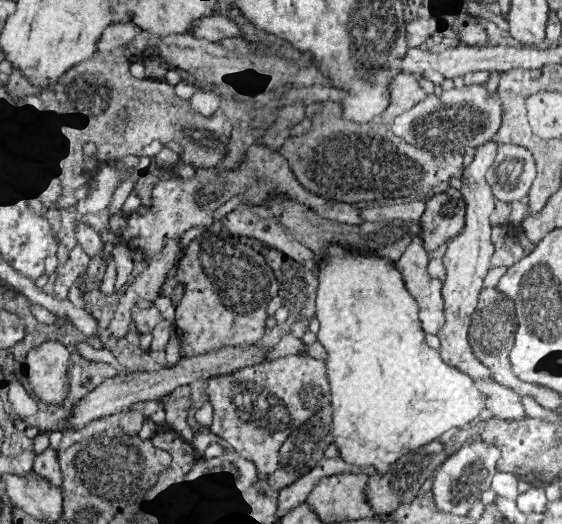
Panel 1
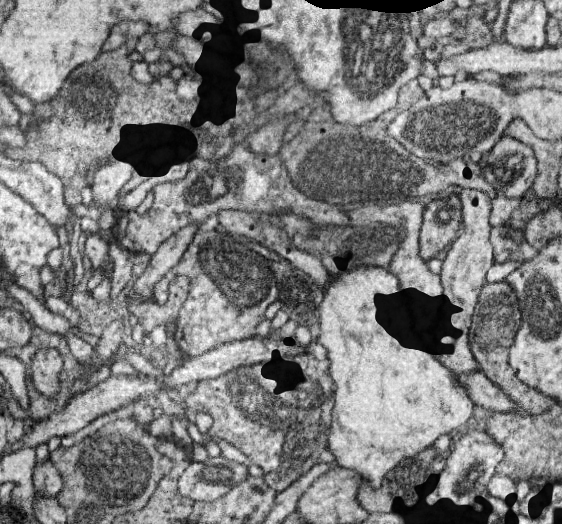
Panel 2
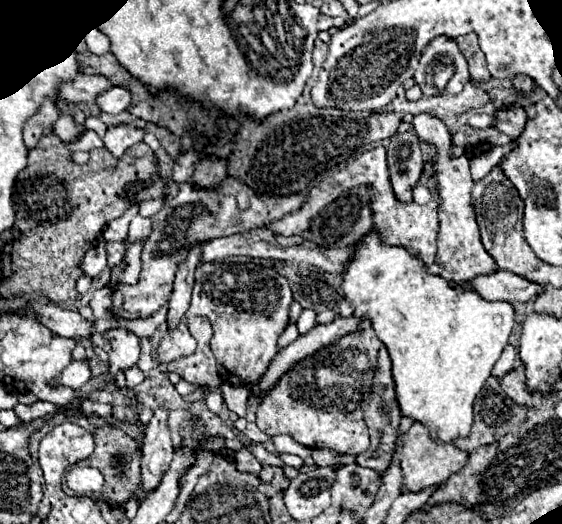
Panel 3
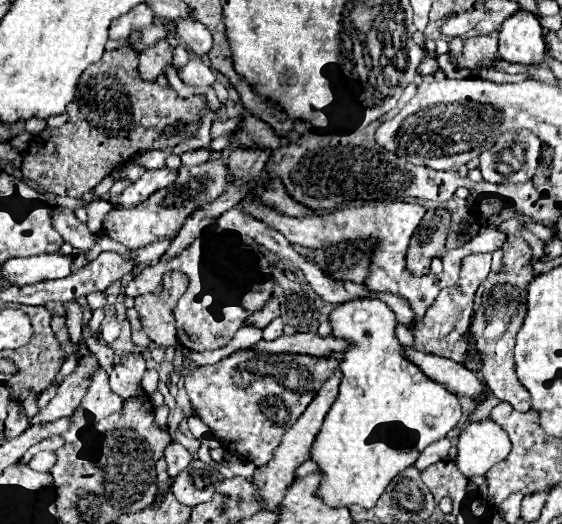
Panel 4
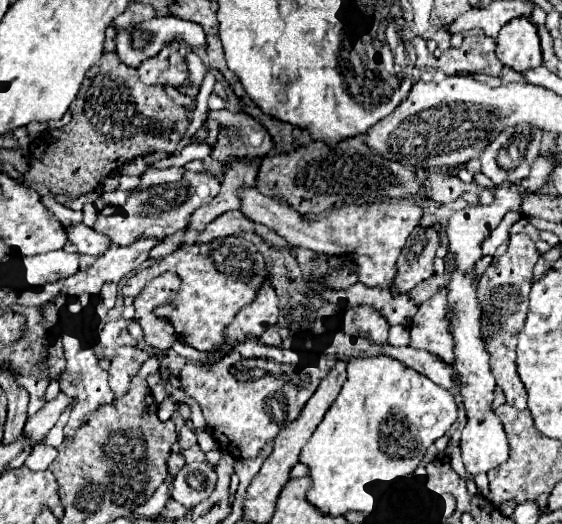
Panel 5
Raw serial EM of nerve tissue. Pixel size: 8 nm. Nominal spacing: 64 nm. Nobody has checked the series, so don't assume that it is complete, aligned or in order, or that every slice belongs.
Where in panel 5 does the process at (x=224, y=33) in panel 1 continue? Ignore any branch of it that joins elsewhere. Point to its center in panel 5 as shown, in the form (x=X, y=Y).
(x=161, y=0)

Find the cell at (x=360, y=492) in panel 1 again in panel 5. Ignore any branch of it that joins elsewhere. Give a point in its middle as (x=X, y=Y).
(x=295, y=520)

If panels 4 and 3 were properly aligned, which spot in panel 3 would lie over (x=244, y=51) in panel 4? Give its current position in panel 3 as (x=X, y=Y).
(x=153, y=91)

